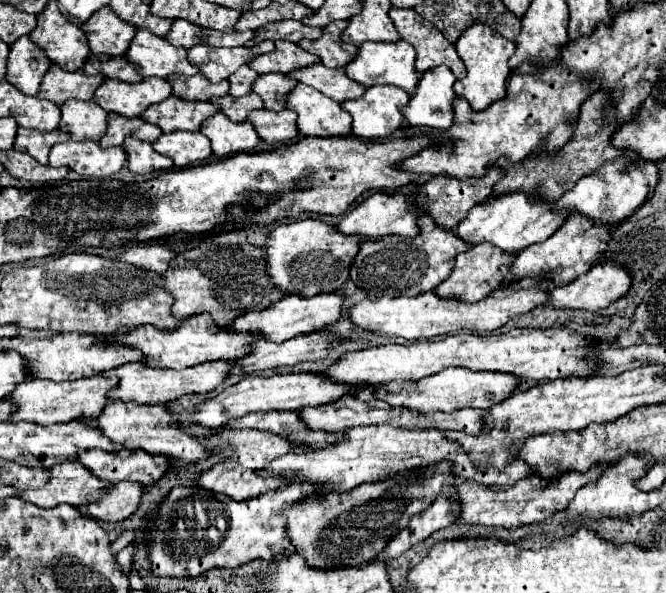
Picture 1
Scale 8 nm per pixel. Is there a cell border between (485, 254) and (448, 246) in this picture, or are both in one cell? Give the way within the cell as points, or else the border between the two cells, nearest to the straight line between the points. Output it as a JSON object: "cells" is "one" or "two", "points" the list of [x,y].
{"cells":"two","points":[[434,291],[440,283],[443,283],[452,274],[456,257],[460,253],[465,253],[468,249],[471,249],[471,246]]}

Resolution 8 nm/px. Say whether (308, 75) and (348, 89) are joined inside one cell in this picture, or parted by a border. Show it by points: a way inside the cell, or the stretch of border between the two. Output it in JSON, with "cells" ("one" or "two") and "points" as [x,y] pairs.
{"cells":"one","points":[[312,81]]}

